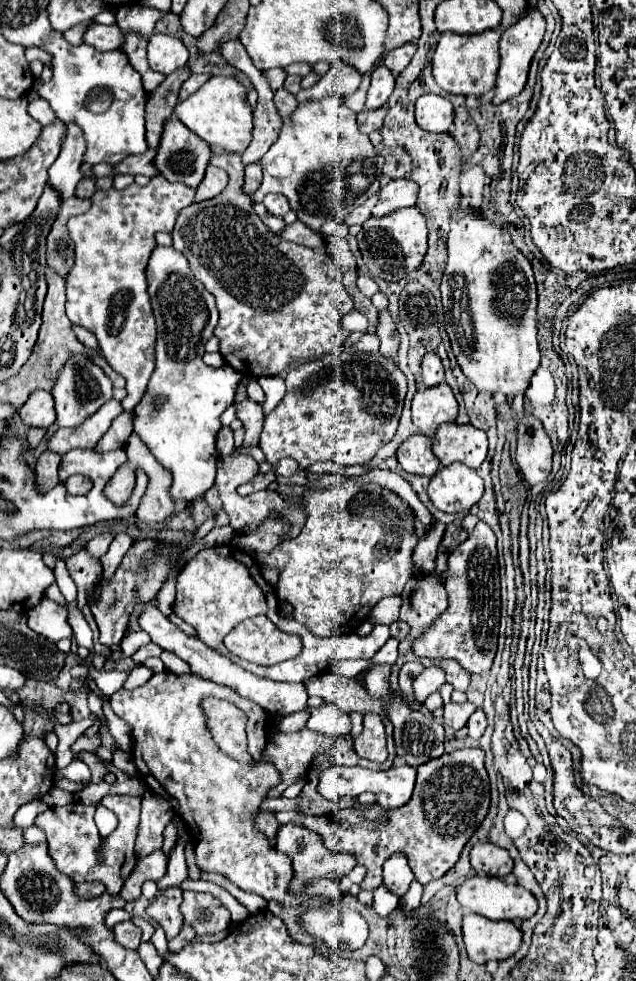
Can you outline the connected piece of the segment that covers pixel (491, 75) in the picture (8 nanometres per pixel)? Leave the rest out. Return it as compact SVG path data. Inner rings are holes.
M497 29L483 31L477 35L455 35L455 33L443 33L437 49L433 53L433 77L441 89L447 93L459 93L459 95L475 95L481 97L495 89L495 79L501 63L499 55L499 37L501 33Z

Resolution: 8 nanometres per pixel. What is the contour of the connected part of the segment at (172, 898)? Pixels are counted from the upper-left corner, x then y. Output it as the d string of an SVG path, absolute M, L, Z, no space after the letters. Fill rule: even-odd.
M169 887L161 895L157 895L147 907L147 915L165 929L167 939L173 939L183 927L183 915L179 911L179 905L181 905L181 889Z

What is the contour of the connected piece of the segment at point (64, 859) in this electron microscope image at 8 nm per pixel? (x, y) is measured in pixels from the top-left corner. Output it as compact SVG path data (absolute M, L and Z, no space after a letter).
M107 795L101 799L101 805L111 809L119 819L117 829L105 839L99 835L99 829L93 819L95 807L87 807L75 801L65 807L47 809L35 819L35 825L45 831L51 859L55 861L61 873L69 875L73 881L99 881L105 885L107 893L119 895L125 879L131 875L137 861L133 851L133 841L139 825L141 799L127 795Z

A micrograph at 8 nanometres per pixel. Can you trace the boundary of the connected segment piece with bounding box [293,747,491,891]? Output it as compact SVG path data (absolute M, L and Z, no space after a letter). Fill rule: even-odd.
M465 747L445 753L431 763L423 763L411 799L407 805L387 811L385 821L369 821L361 815L361 809L351 807L332 816L303 816L293 823L319 833L327 849L357 855L357 861L367 867L361 889L371 891L381 883L381 865L397 851L403 851L409 857L417 881L427 885L429 881L443 877L459 861L463 847L487 817L489 801L491 791L489 775L485 771L485 753L481 749Z

